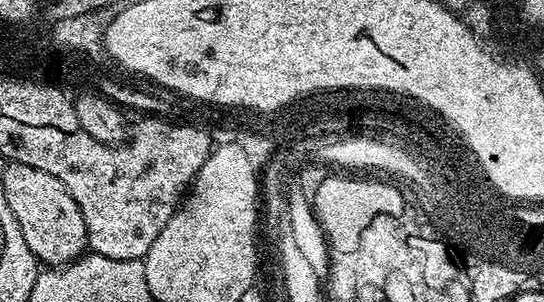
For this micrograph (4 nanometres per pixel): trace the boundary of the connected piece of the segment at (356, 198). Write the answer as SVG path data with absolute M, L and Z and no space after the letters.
M324 178L320 182L320 187L314 192L314 213L317 220L324 229L324 234L329 243L333 243L340 250L348 250L353 246L356 237L362 236L366 232L368 225L378 216L403 215L404 198L388 182L363 182L360 178Z

